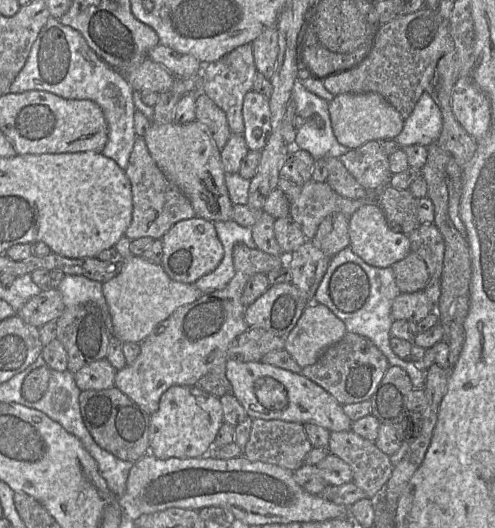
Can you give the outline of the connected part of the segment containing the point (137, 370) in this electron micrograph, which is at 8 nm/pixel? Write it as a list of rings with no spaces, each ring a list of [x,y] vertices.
[[[243,243],[236,244],[233,248],[235,275],[226,287],[203,294],[159,323],[139,343],[141,352],[137,359],[117,371],[115,387],[150,415],[158,410],[161,396],[168,388],[174,385],[195,386],[208,373],[216,374],[227,393],[232,393],[231,383],[226,377],[227,353],[232,341],[249,329],[245,321],[246,307],[241,302],[245,285],[254,274],[267,274],[285,263],[286,257],[250,249]]]

